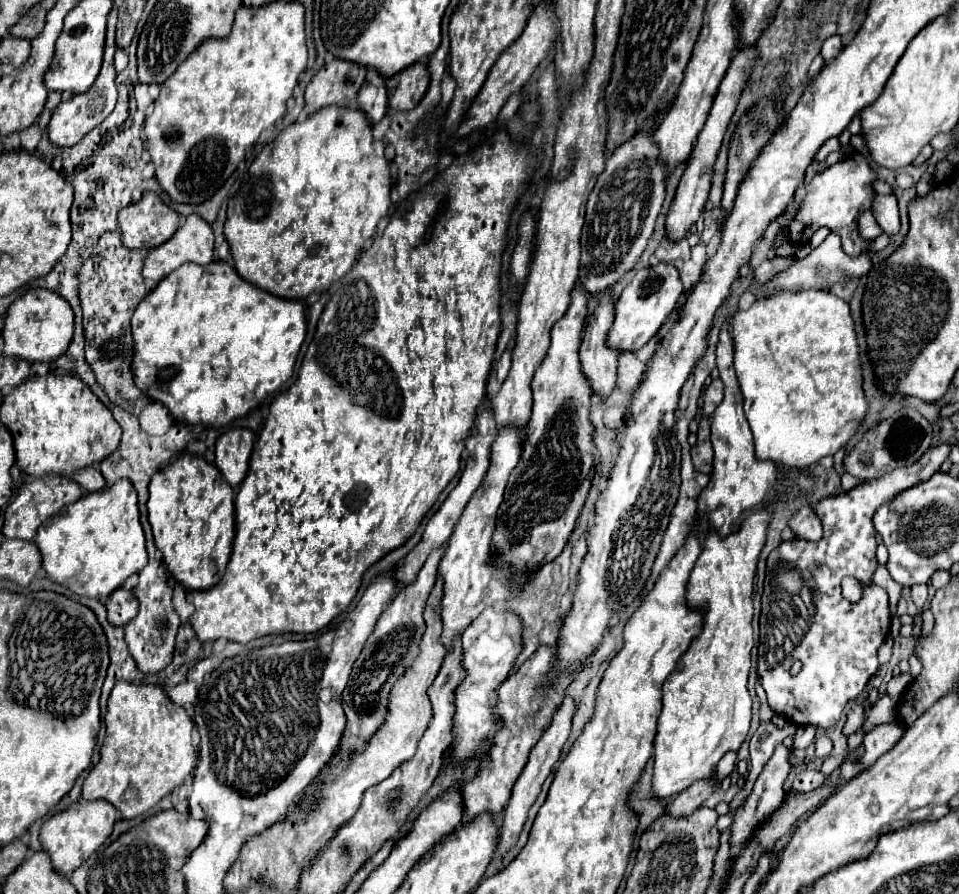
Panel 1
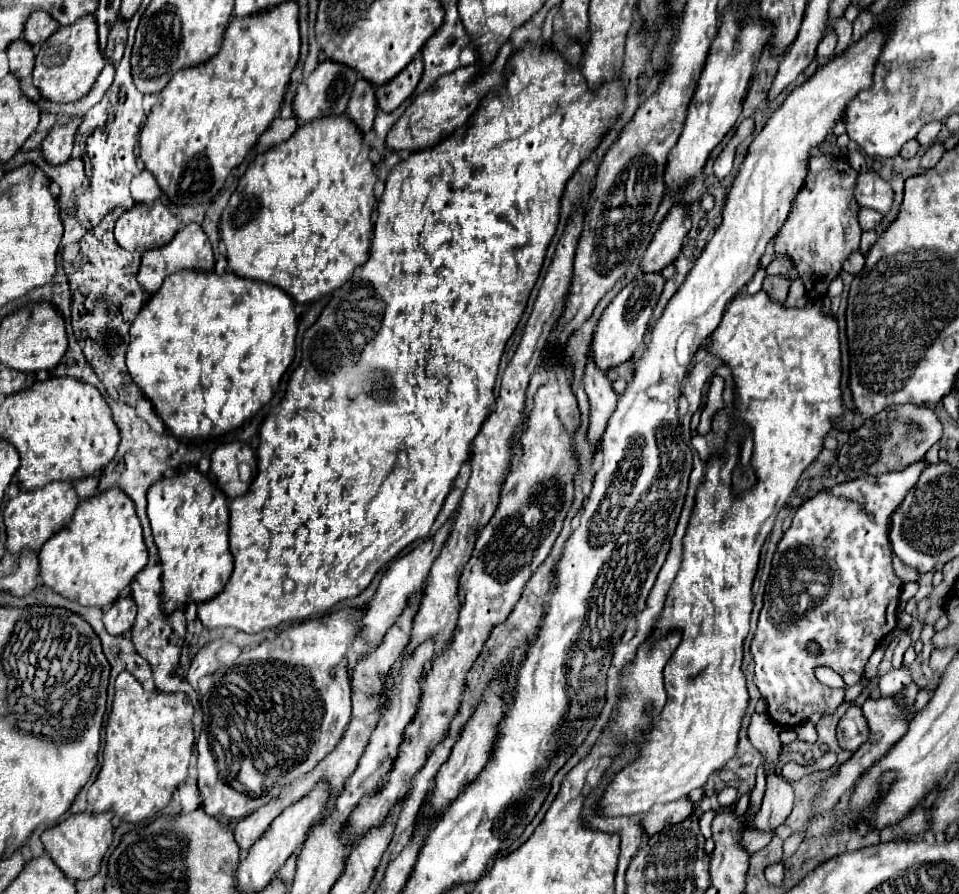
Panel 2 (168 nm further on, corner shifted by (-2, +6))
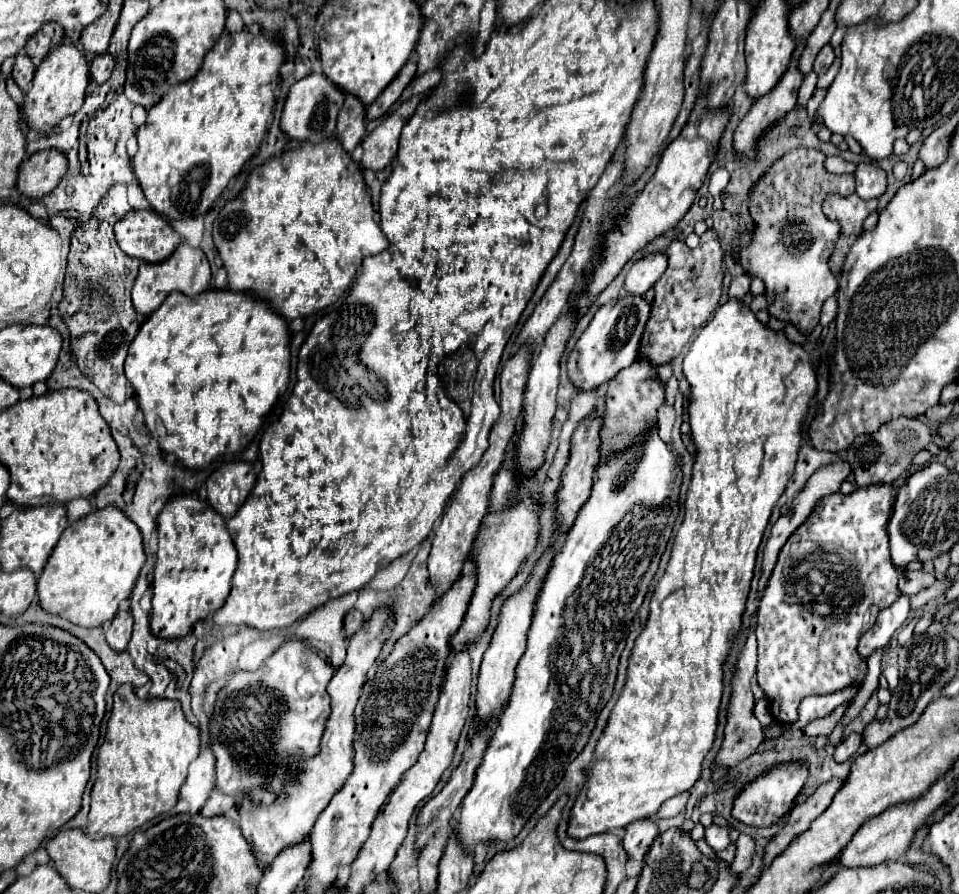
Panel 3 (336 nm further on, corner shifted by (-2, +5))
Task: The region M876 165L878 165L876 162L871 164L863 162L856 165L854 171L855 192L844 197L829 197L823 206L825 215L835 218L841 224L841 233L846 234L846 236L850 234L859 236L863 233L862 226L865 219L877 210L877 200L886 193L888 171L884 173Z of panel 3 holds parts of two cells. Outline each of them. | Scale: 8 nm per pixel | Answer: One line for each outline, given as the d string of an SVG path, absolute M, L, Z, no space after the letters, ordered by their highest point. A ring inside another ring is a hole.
M859 163L854 171L855 193L864 201L878 200L886 193L888 171L876 167L878 163Z
M854 192L848 196L833 196L823 206L825 215L841 224L841 233L859 236L865 219L877 210L877 200L864 201Z

